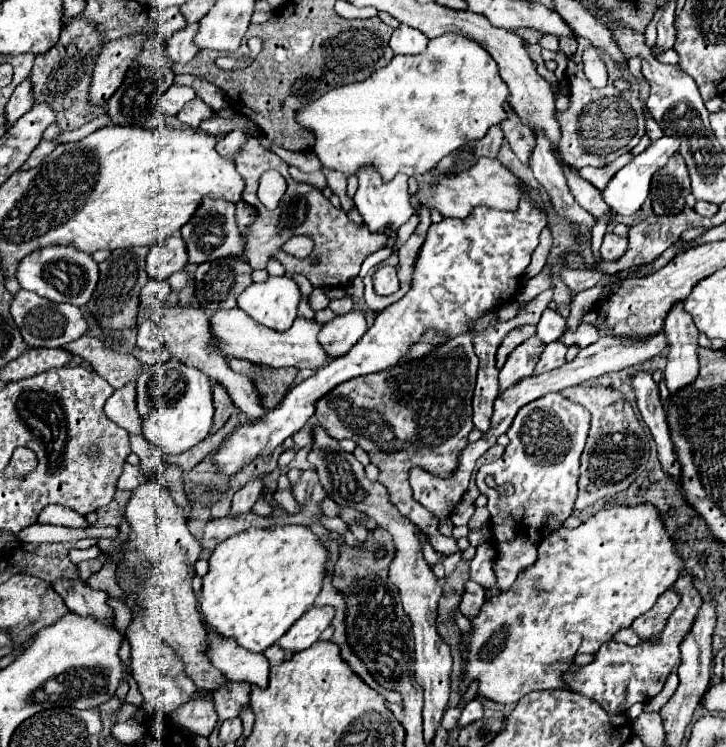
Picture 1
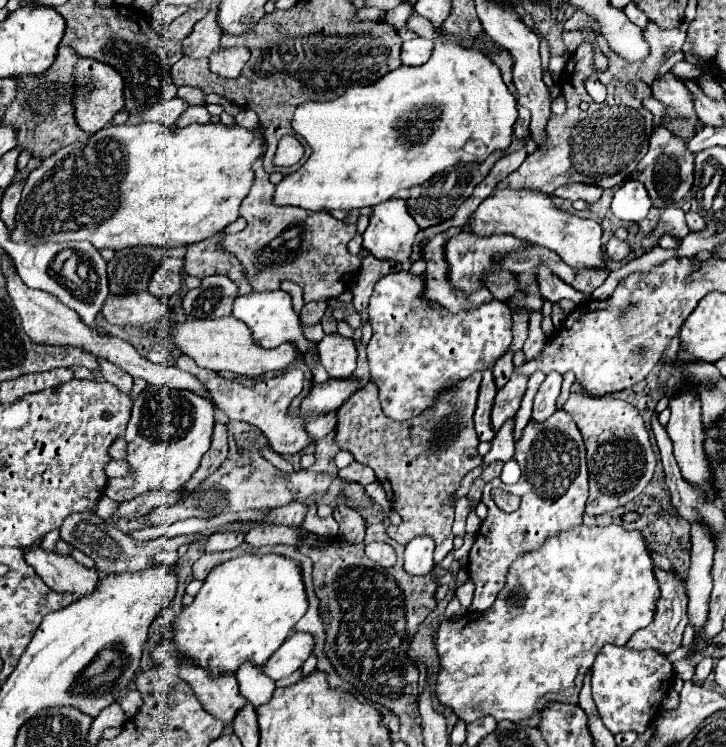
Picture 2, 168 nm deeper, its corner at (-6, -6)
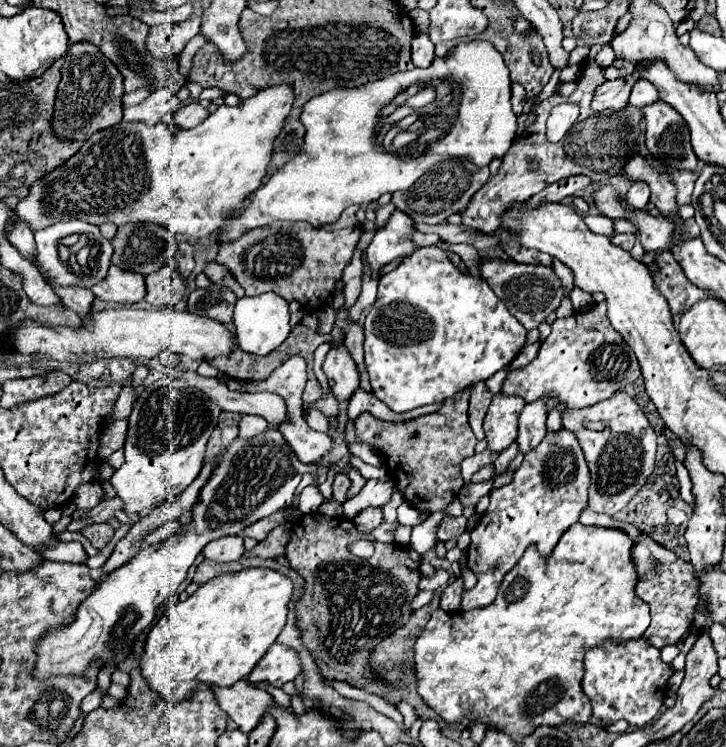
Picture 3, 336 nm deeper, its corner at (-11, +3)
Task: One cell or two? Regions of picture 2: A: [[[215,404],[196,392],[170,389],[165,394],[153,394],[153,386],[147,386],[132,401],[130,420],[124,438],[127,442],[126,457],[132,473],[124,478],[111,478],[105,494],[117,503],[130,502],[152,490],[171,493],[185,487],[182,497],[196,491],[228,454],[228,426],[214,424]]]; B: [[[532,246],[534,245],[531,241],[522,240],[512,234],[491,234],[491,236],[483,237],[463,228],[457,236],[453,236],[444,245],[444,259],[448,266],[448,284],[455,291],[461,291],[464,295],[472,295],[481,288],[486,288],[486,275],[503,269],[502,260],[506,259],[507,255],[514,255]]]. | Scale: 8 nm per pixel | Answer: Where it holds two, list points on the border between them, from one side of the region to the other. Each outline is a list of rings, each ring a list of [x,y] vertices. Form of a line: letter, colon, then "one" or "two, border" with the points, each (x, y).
A: two, border (214, 424), (210, 444), (184, 486)
B: one

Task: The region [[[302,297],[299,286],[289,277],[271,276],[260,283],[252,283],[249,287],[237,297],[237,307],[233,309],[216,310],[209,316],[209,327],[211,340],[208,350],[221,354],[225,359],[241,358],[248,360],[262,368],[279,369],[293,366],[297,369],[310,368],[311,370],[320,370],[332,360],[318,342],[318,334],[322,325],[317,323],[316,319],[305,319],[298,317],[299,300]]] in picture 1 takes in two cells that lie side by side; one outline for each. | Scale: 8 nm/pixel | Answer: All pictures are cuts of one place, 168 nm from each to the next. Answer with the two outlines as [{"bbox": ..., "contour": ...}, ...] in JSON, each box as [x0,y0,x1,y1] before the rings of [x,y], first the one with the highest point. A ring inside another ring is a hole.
[{"bbox":[237,275,301,332],"contour":[[[289,275],[271,276],[245,287],[237,297],[237,307],[259,324],[286,332],[298,317],[301,297],[299,286]]]},{"bbox":[208,307,332,370],"contour":[[[238,307],[216,310],[209,316],[211,340],[208,350],[221,354],[225,359],[241,358],[262,368],[279,369],[293,366],[297,369],[320,370],[332,360],[318,342],[322,325],[316,319],[297,317],[286,332],[276,332],[259,324]]]}]

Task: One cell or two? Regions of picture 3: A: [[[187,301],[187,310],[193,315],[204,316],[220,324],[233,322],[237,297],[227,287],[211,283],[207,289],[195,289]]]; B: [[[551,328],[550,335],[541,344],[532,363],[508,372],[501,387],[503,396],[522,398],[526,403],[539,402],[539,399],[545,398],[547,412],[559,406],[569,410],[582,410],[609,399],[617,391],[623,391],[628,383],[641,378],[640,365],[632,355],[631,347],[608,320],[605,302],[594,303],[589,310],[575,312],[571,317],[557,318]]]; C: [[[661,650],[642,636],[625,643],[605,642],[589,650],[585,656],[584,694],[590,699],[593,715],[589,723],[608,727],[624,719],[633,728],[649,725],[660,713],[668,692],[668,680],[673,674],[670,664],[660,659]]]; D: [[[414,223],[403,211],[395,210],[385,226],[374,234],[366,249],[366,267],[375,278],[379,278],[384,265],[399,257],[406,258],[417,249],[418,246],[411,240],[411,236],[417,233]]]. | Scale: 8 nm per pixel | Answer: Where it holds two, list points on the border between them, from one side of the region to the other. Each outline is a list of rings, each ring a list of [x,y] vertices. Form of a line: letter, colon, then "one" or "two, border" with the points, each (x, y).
A: one
B: one
C: one
D: one

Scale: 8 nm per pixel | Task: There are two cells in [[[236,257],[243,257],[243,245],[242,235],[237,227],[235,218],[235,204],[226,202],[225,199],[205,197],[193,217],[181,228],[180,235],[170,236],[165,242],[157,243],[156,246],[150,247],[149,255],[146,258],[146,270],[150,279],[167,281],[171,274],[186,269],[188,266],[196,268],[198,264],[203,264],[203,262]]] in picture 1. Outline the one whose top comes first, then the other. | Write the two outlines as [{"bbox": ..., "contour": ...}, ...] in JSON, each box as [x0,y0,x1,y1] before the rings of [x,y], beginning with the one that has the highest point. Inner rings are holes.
[{"bbox":[180,197,243,268],"contour":[[[205,197],[193,217],[181,228],[180,235],[185,241],[188,265],[193,268],[203,262],[243,257],[242,235],[237,227],[235,204],[225,199]]]},{"bbox":[146,235,188,281],"contour":[[[181,235],[170,236],[165,242],[150,247],[146,270],[150,279],[167,281],[171,274],[188,267],[188,254]]]}]

